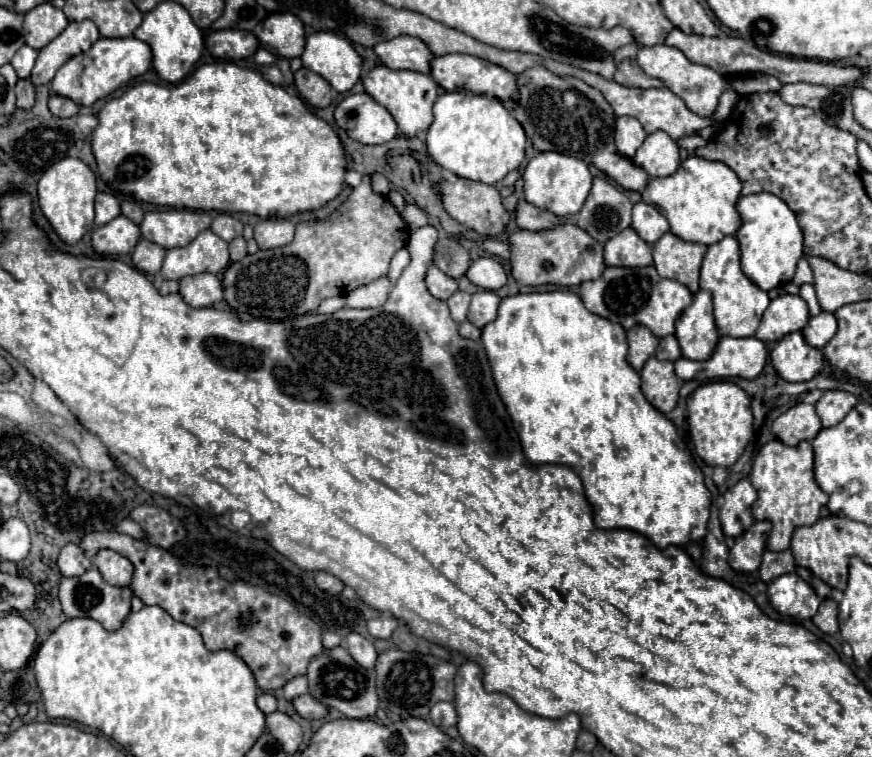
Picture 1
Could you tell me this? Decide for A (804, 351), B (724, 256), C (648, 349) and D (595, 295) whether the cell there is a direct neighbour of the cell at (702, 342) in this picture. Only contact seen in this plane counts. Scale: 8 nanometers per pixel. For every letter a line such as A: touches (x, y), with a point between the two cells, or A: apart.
A: apart
B: touches (713, 309)
C: apart
D: touches (681, 313)

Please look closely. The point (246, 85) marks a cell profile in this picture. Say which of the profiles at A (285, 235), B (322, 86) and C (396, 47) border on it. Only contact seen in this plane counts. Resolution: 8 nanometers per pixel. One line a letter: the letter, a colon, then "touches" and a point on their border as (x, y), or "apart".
A: touches (273, 217)
B: touches (303, 99)
C: apart

